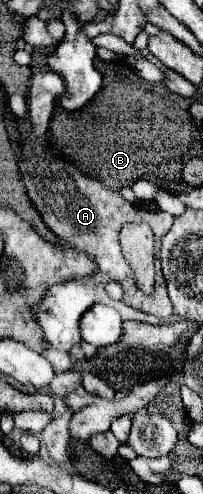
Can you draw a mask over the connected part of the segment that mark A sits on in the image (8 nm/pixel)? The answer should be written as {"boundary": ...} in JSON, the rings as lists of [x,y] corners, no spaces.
{"boundary":[[[52,71],[37,72],[32,76],[28,94],[28,113],[33,122],[33,154],[27,154],[19,160],[19,170],[23,174],[23,182],[27,188],[27,194],[31,196],[31,202],[39,210],[43,222],[61,238],[65,240],[71,248],[77,252],[87,254],[89,258],[95,260],[97,270],[109,274],[113,280],[117,280],[123,288],[123,302],[127,306],[133,306],[137,310],[143,310],[147,314],[153,314],[157,318],[167,318],[171,316],[171,300],[167,296],[167,286],[165,278],[161,272],[155,272],[155,290],[151,294],[145,294],[135,286],[131,268],[127,266],[121,246],[119,246],[119,230],[127,222],[145,222],[151,226],[155,234],[155,262],[159,260],[159,244],[161,238],[165,236],[167,228],[173,224],[173,216],[167,212],[149,212],[141,210],[135,204],[123,200],[117,192],[107,190],[101,182],[83,176],[75,166],[67,164],[61,160],[55,150],[49,146],[47,136],[47,124],[53,112],[55,98],[63,92],[63,80]]]}

